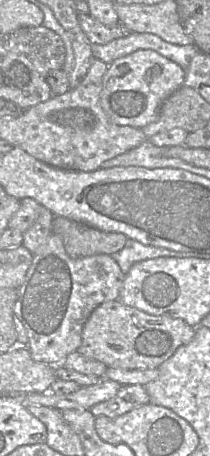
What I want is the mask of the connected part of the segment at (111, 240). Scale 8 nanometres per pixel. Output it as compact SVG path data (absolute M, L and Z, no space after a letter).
M54 216L52 233L62 239L66 253L75 259L113 255L123 249L128 239L122 233L104 232L62 216Z

